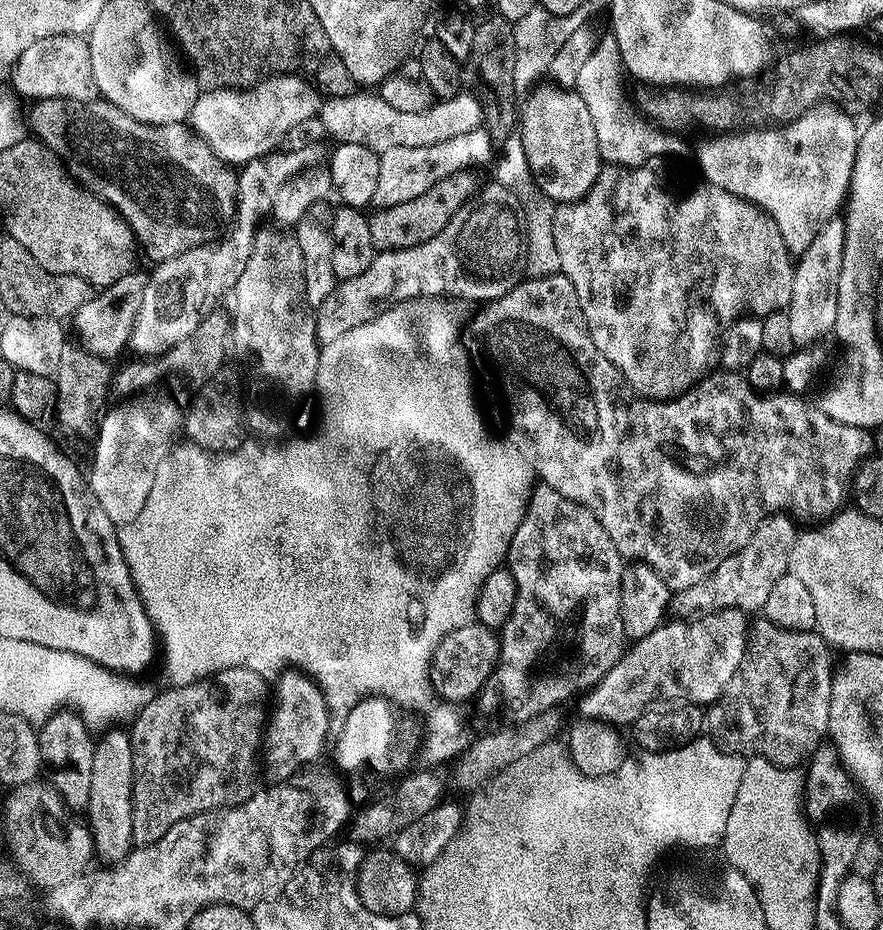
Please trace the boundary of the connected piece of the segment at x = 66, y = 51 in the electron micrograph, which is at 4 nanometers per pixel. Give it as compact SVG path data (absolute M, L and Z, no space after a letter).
M80 34L51 36L34 42L34 46L26 46L26 50L22 50L20 59L11 69L10 80L13 80L11 83L21 93L24 91L28 96L36 96L32 98L39 101L59 98L65 102L73 102L72 100L92 102L97 99L98 77L92 70L88 41Z

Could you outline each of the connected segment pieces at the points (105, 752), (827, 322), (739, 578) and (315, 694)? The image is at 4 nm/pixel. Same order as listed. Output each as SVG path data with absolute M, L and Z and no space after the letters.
M108 730L99 737L95 745L96 753L90 770L90 798L86 805L88 811L87 827L92 834L92 846L97 857L104 859L105 865L120 863L128 857L132 843L132 783L134 782L134 754L132 738L127 731Z
M839 223L826 225L810 242L810 246L795 261L793 274L793 294L786 309L790 318L790 335L797 346L812 346L824 335L832 332L836 317L836 297L834 285L836 275L840 273L840 263L844 257L844 237Z
M791 515L769 516L754 535L738 551L727 556L709 576L705 576L699 584L687 585L679 593L681 606L692 612L688 614L707 614L731 608L738 608L745 614L759 613L776 579L788 572L788 551L798 535L795 526Z
M286 670L280 674L274 684L274 707L266 724L266 743L262 748L262 764L267 775L269 772L273 776L273 781L291 781L292 771L295 768L300 768L303 764L319 758L320 751L328 740L328 719L330 719L328 703L313 680L296 670Z

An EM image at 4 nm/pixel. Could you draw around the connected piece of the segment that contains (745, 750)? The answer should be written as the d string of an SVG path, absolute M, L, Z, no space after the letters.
M763 618L757 620L757 624L755 621L750 628L744 663L738 668L740 689L725 706L720 716L720 729L714 736L720 748L729 753L744 758L760 757L779 768L795 768L809 759L810 753L823 741L820 739L825 739L828 730L828 690L832 685L833 674L830 664L828 668L830 645L815 630L795 632L780 628Z

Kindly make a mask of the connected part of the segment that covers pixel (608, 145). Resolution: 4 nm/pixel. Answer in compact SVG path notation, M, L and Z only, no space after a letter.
M601 35L597 39L596 49L590 54L590 58L586 58L586 62L582 62L582 70L578 70L574 81L574 91L583 96L586 110L590 110L590 122L594 122L596 127L601 161L612 166L638 168L641 164L662 158L660 156L664 154L684 153L686 144L676 137L678 135L658 131L645 119L641 109L633 101L633 105L628 101L624 80L626 81L626 69L615 36Z

